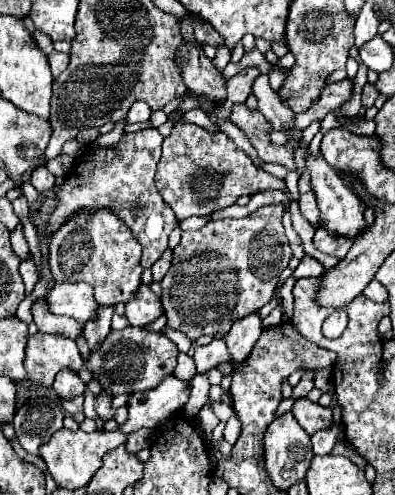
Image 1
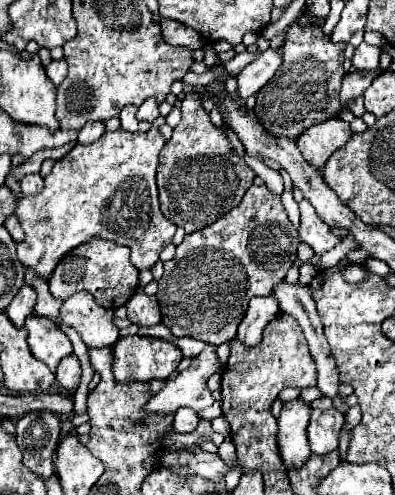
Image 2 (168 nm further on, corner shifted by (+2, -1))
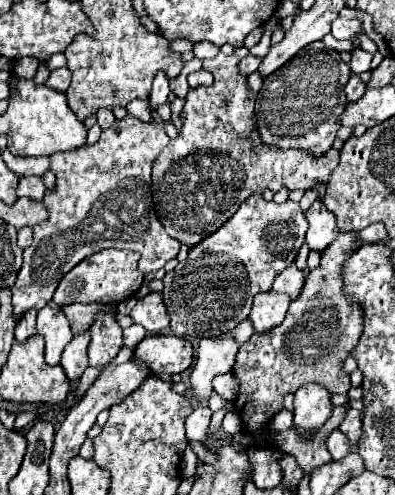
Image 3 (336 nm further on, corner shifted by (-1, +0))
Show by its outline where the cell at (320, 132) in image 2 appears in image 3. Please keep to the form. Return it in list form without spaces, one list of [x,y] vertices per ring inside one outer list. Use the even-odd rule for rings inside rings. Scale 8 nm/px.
[[[222,52],[216,56],[216,58],[212,58],[212,60],[204,60],[202,62],[202,68],[204,70],[208,70],[208,72],[212,72],[214,74],[214,82],[210,84],[210,86],[200,86],[200,88],[196,88],[196,90],[190,90],[188,92],[188,96],[186,96],[186,104],[184,104],[184,110],[182,110],[182,114],[184,114],[184,124],[182,124],[182,128],[178,130],[178,136],[174,138],[174,140],[170,140],[170,144],[156,156],[156,160],[154,160],[154,164],[152,164],[152,192],[154,192],[154,210],[156,210],[156,214],[158,214],[158,218],[160,218],[160,222],[162,224],[166,224],[166,230],[168,230],[168,234],[172,236],[172,238],[176,238],[180,244],[186,244],[188,248],[194,248],[196,244],[200,244],[206,236],[210,236],[212,232],[216,232],[228,218],[232,218],[234,216],[234,212],[238,210],[238,206],[248,198],[248,196],[252,196],[252,194],[262,194],[266,188],[270,188],[272,192],[278,192],[280,188],[288,188],[290,192],[292,190],[296,190],[296,188],[302,188],[302,190],[310,190],[312,186],[316,186],[318,182],[328,182],[328,178],[330,178],[330,174],[332,174],[332,170],[338,166],[338,158],[340,158],[340,154],[338,154],[338,150],[334,150],[334,148],[330,148],[328,150],[328,154],[324,154],[324,158],[320,158],[320,160],[312,160],[312,156],[308,156],[308,152],[296,152],[296,150],[288,150],[286,154],[280,150],[280,148],[274,148],[274,146],[266,146],[264,142],[262,142],[262,138],[260,138],[260,132],[258,132],[258,126],[256,126],[256,120],[254,120],[254,92],[248,88],[248,80],[246,80],[246,76],[244,74],[240,74],[240,70],[238,70],[238,62],[240,62],[240,58],[236,56],[236,54],[232,54],[232,56],[224,56]]]

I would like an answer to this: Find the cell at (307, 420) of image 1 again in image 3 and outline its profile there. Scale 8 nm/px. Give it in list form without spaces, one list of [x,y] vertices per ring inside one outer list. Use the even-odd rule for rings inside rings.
[[[334,430],[328,436],[326,446],[328,446],[328,452],[332,454],[332,460],[342,460],[350,452],[350,442],[348,442],[348,438],[340,430]]]

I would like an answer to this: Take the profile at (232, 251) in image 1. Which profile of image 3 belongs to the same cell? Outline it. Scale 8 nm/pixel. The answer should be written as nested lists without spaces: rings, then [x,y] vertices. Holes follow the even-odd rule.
[[[260,194],[248,196],[238,208],[238,212],[212,236],[204,238],[196,248],[190,250],[188,260],[178,264],[172,272],[164,276],[164,304],[170,314],[170,328],[176,336],[182,338],[214,338],[224,332],[234,330],[242,320],[248,318],[252,308],[252,298],[260,292],[268,292],[272,288],[274,278],[294,264],[300,246],[304,244],[304,234],[308,230],[308,222],[300,204],[288,200],[284,204],[266,202]]]

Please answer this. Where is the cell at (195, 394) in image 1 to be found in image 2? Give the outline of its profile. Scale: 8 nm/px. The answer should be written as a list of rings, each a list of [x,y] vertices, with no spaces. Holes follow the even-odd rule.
[[[179,409],[173,419],[173,429],[177,433],[191,433],[195,431],[197,423],[199,423],[199,415],[193,409]]]

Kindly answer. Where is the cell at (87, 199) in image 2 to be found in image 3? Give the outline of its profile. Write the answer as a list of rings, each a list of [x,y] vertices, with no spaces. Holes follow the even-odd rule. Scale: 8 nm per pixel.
[[[126,116],[126,118],[122,118],[122,120],[116,120],[110,128],[106,128],[106,130],[102,130],[102,136],[98,138],[98,142],[96,144],[92,144],[92,146],[84,146],[84,148],[78,148],[76,152],[58,152],[58,154],[54,154],[52,158],[50,158],[50,170],[54,172],[54,176],[56,176],[56,190],[54,192],[46,192],[46,196],[44,196],[44,206],[48,208],[48,220],[44,222],[44,224],[38,224],[36,228],[34,228],[34,242],[32,242],[32,246],[30,248],[26,248],[24,250],[24,264],[22,264],[22,268],[20,268],[20,272],[18,272],[18,278],[16,278],[16,284],[14,284],[14,288],[12,288],[12,308],[14,308],[14,320],[20,320],[28,310],[32,310],[32,308],[36,308],[36,310],[40,310],[40,308],[44,308],[50,300],[52,300],[52,296],[54,296],[54,290],[56,290],[56,286],[60,284],[60,280],[64,278],[64,274],[66,272],[70,272],[78,262],[82,262],[86,256],[90,256],[90,254],[96,254],[96,252],[100,252],[100,250],[104,250],[104,248],[120,248],[120,250],[134,250],[134,252],[140,252],[140,272],[156,272],[156,270],[160,270],[160,268],[164,268],[164,264],[168,262],[168,260],[172,260],[172,258],[176,258],[178,256],[178,252],[180,252],[180,242],[178,240],[172,240],[166,232],[164,232],[164,226],[160,224],[160,220],[158,220],[158,216],[156,216],[156,212],[154,212],[154,208],[152,208],[152,192],[150,192],[150,184],[152,184],[152,178],[150,178],[150,172],[152,172],[152,162],[154,162],[154,158],[162,152],[162,148],[166,148],[168,146],[168,142],[170,142],[170,138],[166,136],[166,132],[164,132],[164,126],[160,126],[158,122],[152,122],[152,124],[146,124],[146,122],[142,122],[142,120],[138,120],[138,118],[134,118],[134,116]]]

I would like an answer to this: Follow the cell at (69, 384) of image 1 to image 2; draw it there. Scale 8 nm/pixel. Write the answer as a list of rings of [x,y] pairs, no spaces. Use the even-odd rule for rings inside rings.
[[[75,355],[61,359],[61,363],[57,365],[57,371],[55,371],[55,379],[65,391],[77,391],[79,379],[81,379],[81,365]]]

